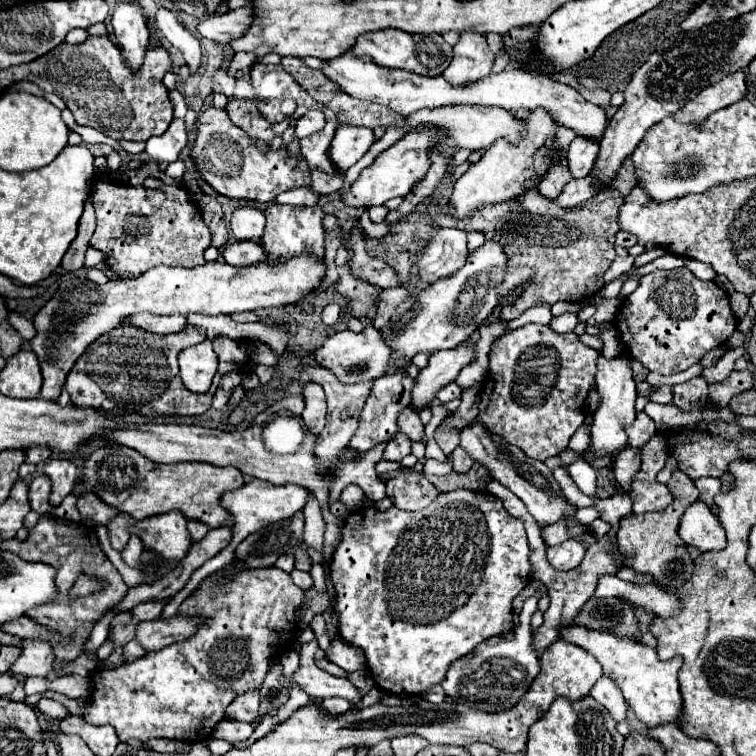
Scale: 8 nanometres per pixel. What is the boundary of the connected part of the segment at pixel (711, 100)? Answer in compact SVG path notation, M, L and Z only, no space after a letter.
M738 70L734 74L728 74L720 82L704 88L694 100L690 100L684 108L676 112L676 118L680 122L702 122L712 112L726 108L746 96L746 72Z

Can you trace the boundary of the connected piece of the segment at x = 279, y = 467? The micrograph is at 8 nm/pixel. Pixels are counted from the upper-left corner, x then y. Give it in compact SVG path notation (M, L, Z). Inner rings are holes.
M280 411L272 414L261 426L250 426L244 432L220 430L220 428L202 428L202 426L178 426L178 424L142 424L142 426L132 426L132 428L118 428L118 430L110 432L108 438L118 442L118 444L124 444L124 446L138 450L140 454L144 454L146 458L150 458L154 462L168 462L168 464L206 462L206 464L214 464L214 466L234 466L242 474L252 476L252 478L268 480L272 484L300 484L300 486L306 486L308 490L314 490L314 496L318 498L318 504L322 508L324 522L326 522L324 554L326 554L326 558L330 558L332 552L336 550L338 542L340 542L340 530L342 530L342 524L344 524L328 508L328 496L330 496L330 486L334 484L334 472L340 470L346 462L358 462L362 458L362 452L346 446L344 450L340 450L338 458L334 460L334 470L330 470L330 474L318 474L318 458L314 458L314 442L318 440L318 436L306 432L306 438L302 442L300 452L296 452L292 456L278 458L278 456L264 450L262 429L279 415Z

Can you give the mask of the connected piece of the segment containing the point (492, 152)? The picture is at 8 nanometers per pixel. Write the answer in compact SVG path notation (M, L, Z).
M534 110L524 120L526 120L526 126L528 126L528 134L520 144L510 146L504 140L494 142L492 148L488 148L484 152L484 156L476 164L472 164L468 172L464 172L458 178L458 182L454 184L454 192L450 196L450 204L452 204L452 210L454 210L454 214L452 214L454 220L466 220L476 210L480 210L484 206L490 206L490 204L496 206L496 204L502 204L502 202L510 200L512 196L516 196L522 190L526 178L532 178L532 176L538 176L538 174L546 172L548 166L544 164L544 156L552 146L552 140L554 140L554 134L556 134L556 128L554 128L556 122L544 110Z

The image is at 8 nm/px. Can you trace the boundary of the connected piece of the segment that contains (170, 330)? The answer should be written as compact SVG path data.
M134 314L126 320L126 324L134 324L154 334L176 334L186 328L186 316L158 316L158 314Z

